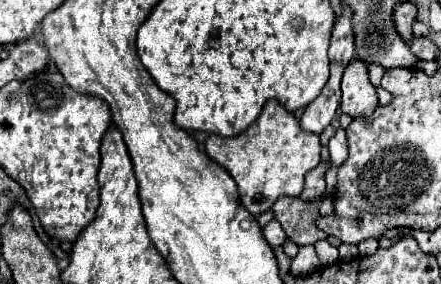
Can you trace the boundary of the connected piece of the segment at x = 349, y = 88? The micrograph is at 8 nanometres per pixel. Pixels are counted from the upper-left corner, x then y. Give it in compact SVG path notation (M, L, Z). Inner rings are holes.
M351 61L341 81L341 111L351 117L369 117L377 107L377 93L369 81L367 65L363 61Z

